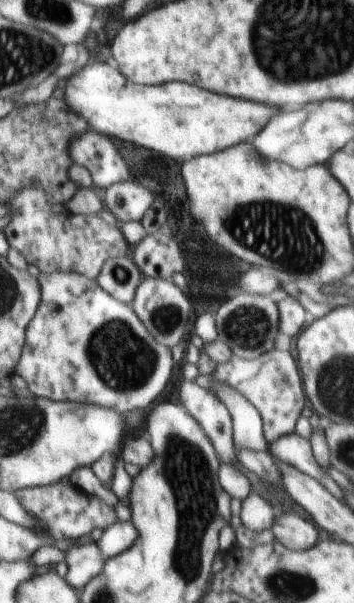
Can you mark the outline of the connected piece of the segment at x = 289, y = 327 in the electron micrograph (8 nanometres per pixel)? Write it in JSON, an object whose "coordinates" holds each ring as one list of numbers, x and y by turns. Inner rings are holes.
{"coordinates":[[280,294,275,302,278,313,278,333,294,337,309,322,308,312,300,306,300,303,287,294]]}

